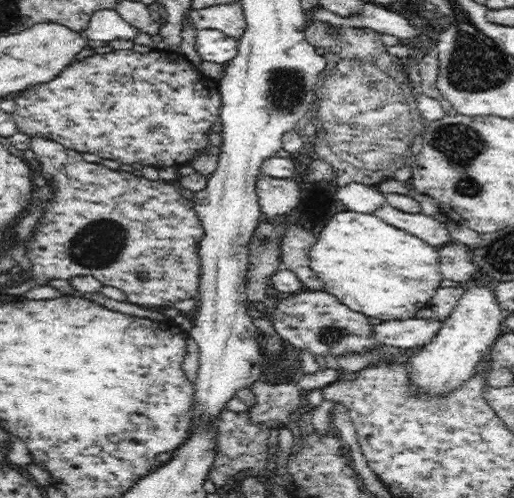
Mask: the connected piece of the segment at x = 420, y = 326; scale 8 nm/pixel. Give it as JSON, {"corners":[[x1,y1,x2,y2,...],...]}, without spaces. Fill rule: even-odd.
{"corners":[[408,318,405,320,382,321,374,325,374,336,382,345,409,349,424,347,441,330,443,322,439,319]]}

